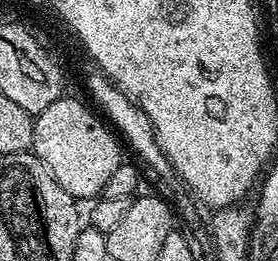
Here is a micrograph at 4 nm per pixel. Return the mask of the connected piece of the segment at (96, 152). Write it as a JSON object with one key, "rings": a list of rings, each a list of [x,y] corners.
{"rings":[[[61,98],[45,106],[45,110],[34,117],[30,151],[35,153],[36,158],[51,171],[53,178],[57,178],[59,185],[70,196],[84,202],[90,196],[98,197],[105,182],[109,182],[109,177],[113,175],[113,170],[117,170],[121,162],[120,141],[116,133],[98,115],[95,117],[81,101],[67,99]]]}

